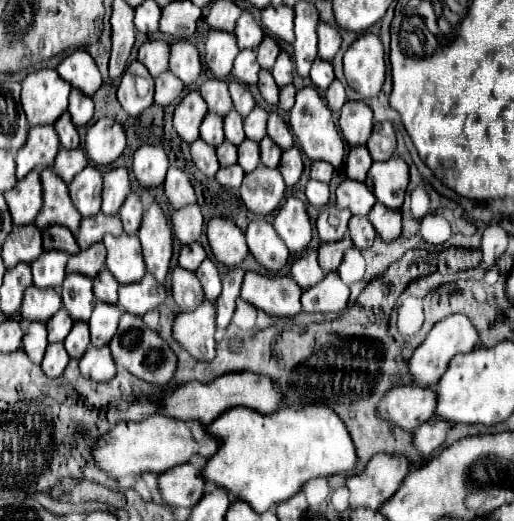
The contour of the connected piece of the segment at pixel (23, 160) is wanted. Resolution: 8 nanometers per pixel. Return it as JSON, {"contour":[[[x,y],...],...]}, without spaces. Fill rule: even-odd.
{"contour":[[[37,126],[29,130],[25,146],[17,152],[17,178],[23,178],[35,168],[53,166],[61,144],[55,132],[55,126]]]}

